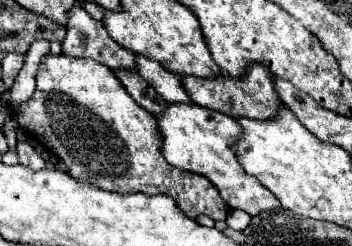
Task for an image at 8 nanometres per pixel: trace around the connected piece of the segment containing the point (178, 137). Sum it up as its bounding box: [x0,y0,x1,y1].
[157,104,281,216]

